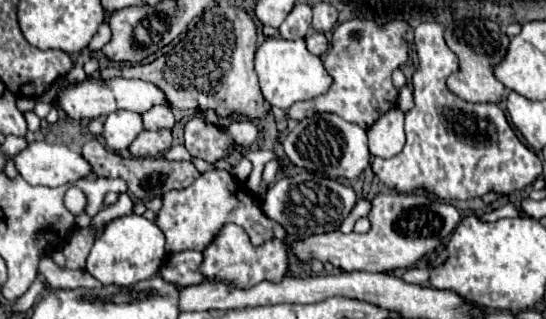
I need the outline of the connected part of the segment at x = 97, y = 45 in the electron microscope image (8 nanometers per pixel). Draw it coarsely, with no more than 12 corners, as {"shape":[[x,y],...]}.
{"shape":[[108,24],[98,28],[88,44],[90,54],[98,54],[108,40]]}

